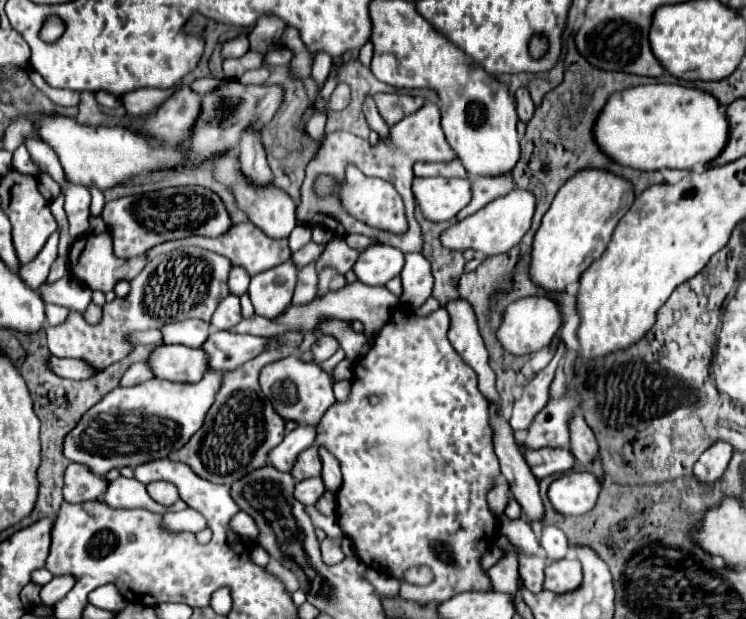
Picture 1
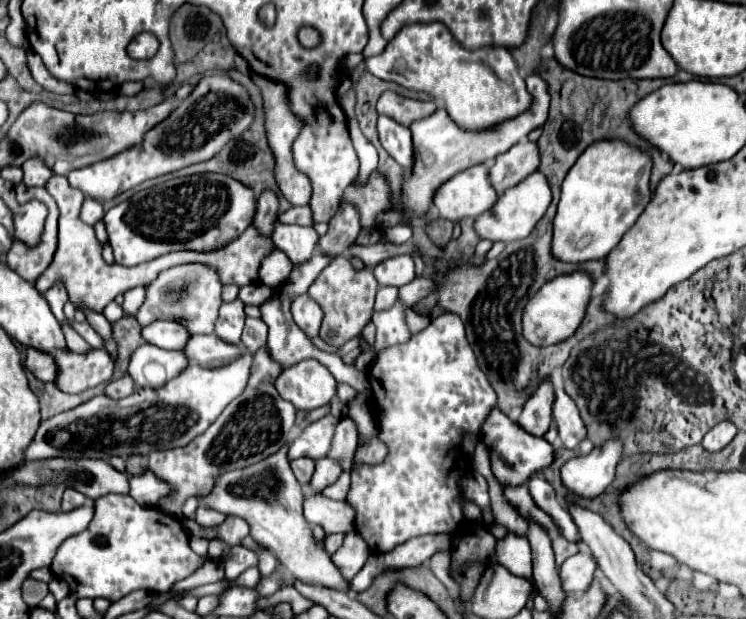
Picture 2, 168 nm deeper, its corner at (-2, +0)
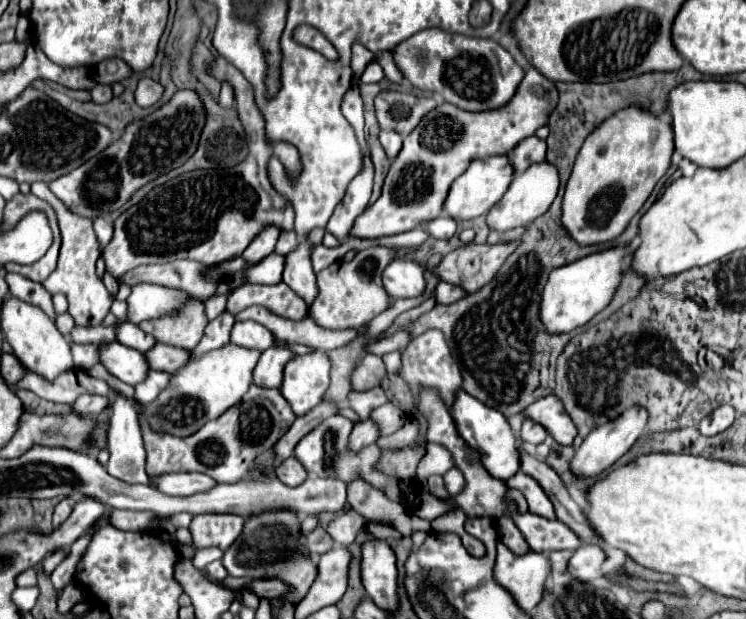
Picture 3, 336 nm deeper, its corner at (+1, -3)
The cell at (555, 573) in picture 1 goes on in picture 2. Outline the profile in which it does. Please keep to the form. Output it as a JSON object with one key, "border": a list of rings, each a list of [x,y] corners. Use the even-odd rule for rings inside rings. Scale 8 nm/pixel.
{"border":[[[578,551],[576,555],[568,557],[562,567],[558,569],[560,581],[562,581],[562,589],[566,593],[584,593],[584,589],[590,587],[594,571],[598,569],[594,557],[590,551]]]}

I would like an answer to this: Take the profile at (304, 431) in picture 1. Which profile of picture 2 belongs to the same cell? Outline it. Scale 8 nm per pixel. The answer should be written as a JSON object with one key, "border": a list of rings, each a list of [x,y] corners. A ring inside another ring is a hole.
{"border":[[[330,413],[314,423],[310,423],[296,439],[292,439],[292,443],[288,447],[288,459],[294,461],[298,457],[310,457],[310,459],[324,457],[330,449],[330,441],[332,441],[336,425],[338,425],[338,421]]]}

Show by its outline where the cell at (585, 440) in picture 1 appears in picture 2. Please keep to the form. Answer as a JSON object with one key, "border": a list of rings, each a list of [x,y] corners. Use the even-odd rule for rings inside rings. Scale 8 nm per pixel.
{"border":[[[556,389],[556,401],[554,401],[554,421],[560,433],[560,439],[564,441],[566,449],[576,449],[582,439],[586,439],[586,429],[580,419],[580,413],[576,409],[576,403],[564,393],[564,389]]]}

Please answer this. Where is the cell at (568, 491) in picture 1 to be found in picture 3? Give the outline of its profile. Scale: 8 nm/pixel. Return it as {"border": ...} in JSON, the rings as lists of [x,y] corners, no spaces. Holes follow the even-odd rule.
{"border":[[[627,408],[621,416],[617,416],[617,420],[609,420],[609,424],[601,424],[597,428],[593,428],[581,448],[575,452],[573,460],[571,460],[571,470],[579,476],[597,476],[603,470],[607,470],[615,460],[619,460],[629,448],[631,444],[645,432],[647,428],[647,418],[649,414],[645,412],[645,408]]]}

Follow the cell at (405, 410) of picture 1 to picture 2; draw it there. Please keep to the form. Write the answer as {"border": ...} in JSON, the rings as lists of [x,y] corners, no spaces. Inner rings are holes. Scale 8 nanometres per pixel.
{"border":[[[442,313],[440,317],[432,319],[430,325],[426,329],[422,329],[420,333],[412,335],[410,341],[406,341],[404,345],[392,345],[392,347],[386,347],[382,351],[378,351],[376,355],[376,361],[374,365],[370,367],[368,371],[368,389],[374,397],[374,403],[376,403],[376,411],[378,411],[378,439],[384,441],[390,449],[388,453],[388,459],[382,463],[382,465],[368,465],[368,463],[356,463],[352,467],[352,485],[350,485],[350,491],[348,491],[348,497],[346,501],[354,507],[356,511],[356,517],[354,517],[354,525],[356,525],[356,531],[364,537],[364,541],[368,543],[370,551],[372,553],[388,553],[392,551],[396,545],[402,545],[406,543],[408,539],[412,537],[422,537],[422,535],[440,535],[440,533],[446,533],[446,535],[452,535],[456,533],[464,523],[466,523],[466,515],[464,515],[464,495],[458,487],[460,479],[470,471],[470,459],[468,455],[464,453],[464,437],[466,435],[474,435],[474,437],[480,437],[480,429],[484,425],[484,419],[488,419],[488,413],[496,407],[496,391],[492,389],[486,373],[482,373],[478,361],[476,361],[476,355],[474,351],[470,349],[468,341],[466,341],[466,333],[464,333],[464,323],[460,321],[460,317],[456,317],[454,313]]]}

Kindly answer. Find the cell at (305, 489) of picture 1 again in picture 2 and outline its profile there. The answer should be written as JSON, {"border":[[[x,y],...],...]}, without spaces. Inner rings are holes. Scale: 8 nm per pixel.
{"border":[[[328,457],[318,459],[316,461],[316,471],[312,475],[312,481],[308,483],[310,493],[320,493],[320,489],[332,485],[340,477],[340,473],[342,473],[342,469],[340,469],[340,465],[336,461],[332,461]]]}

